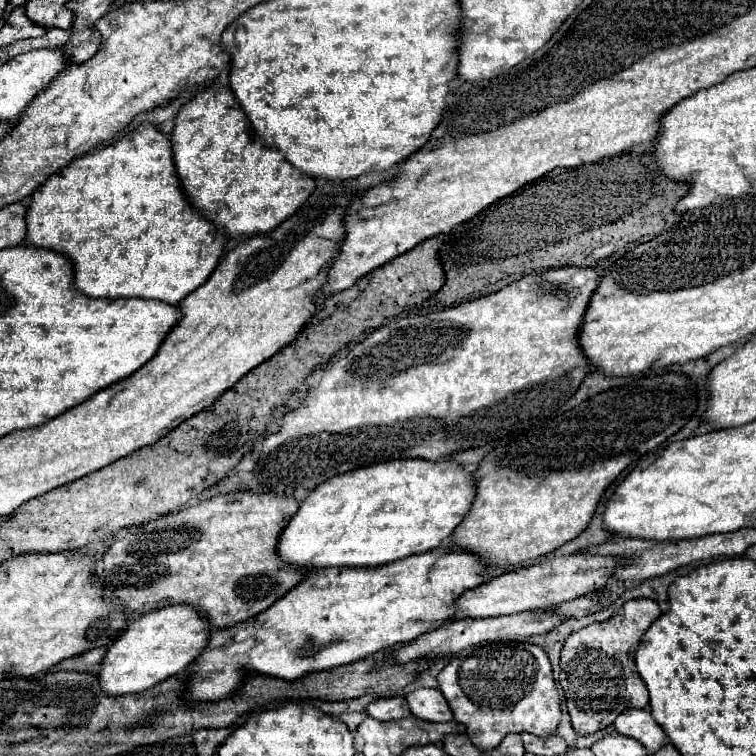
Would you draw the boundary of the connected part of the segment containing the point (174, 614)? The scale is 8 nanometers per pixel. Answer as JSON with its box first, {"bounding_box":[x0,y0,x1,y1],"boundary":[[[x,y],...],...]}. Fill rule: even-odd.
{"bounding_box":[100,606,210,696],"boundary":[[[168,606],[142,614],[106,648],[100,664],[100,688],[108,696],[144,692],[158,682],[182,672],[208,642],[210,626],[190,610],[190,606]]]}

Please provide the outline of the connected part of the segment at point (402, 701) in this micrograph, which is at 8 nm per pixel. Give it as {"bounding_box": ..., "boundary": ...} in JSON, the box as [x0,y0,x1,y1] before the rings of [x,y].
{"bounding_box":[368,696,410,720],"boundary":[[[392,696],[392,698],[378,698],[368,704],[368,714],[378,720],[400,720],[410,716],[410,708],[406,698]]]}

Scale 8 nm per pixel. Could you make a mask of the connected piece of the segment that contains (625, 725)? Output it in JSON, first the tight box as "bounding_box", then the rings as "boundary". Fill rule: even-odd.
{"bounding_box":[614,708,666,752],"boundary":[[[628,708],[616,720],[614,728],[618,734],[638,740],[648,752],[656,752],[662,744],[666,744],[666,732],[654,722],[648,710]]]}

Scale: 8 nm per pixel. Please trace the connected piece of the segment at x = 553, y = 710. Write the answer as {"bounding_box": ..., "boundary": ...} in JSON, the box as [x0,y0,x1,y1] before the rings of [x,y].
{"bounding_box":[438,642,560,752],"boundary":[[[486,642],[466,658],[452,658],[438,674],[438,688],[448,700],[454,718],[464,724],[472,744],[484,752],[494,750],[510,732],[550,736],[560,722],[560,696],[552,678],[548,654],[528,642]]]}

